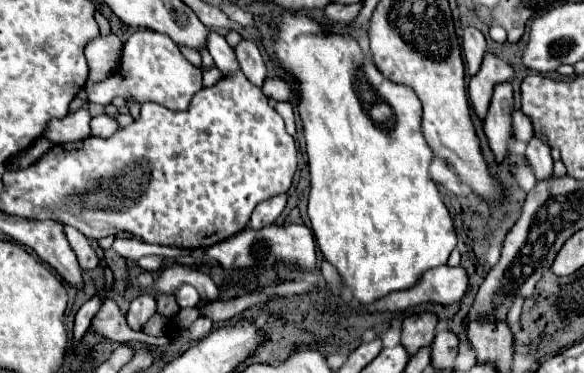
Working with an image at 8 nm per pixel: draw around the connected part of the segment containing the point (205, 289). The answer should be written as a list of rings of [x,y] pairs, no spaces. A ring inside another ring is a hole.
[[[167,266],[161,270],[157,282],[153,284],[151,294],[155,298],[163,296],[163,294],[175,294],[179,290],[181,284],[191,284],[199,290],[201,300],[203,302],[211,302],[217,300],[219,290],[215,286],[215,282],[209,278],[207,272],[197,270],[197,268],[187,268],[187,266]]]

